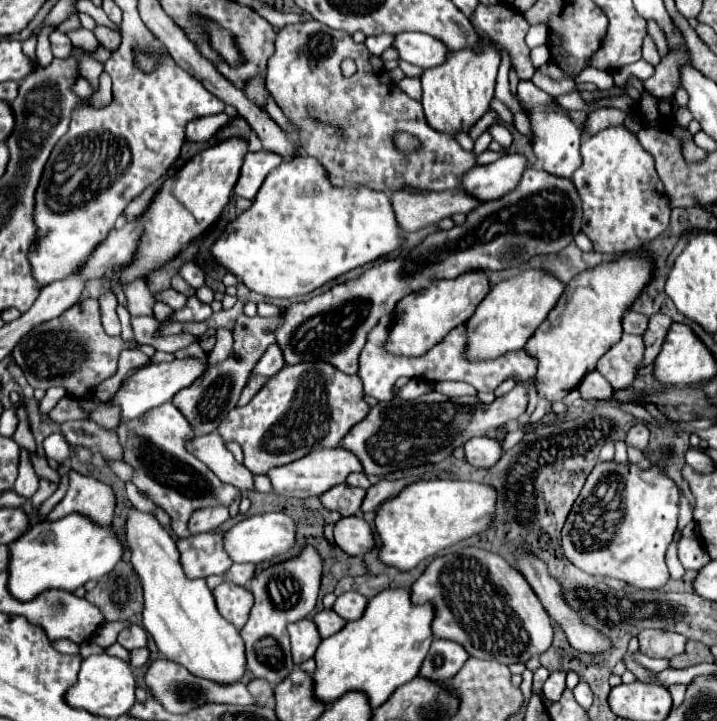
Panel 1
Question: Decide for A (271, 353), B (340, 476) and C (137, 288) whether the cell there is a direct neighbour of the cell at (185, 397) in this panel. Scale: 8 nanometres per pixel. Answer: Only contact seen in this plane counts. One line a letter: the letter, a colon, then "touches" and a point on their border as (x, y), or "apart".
A: touches (261, 356)
B: apart
C: apart

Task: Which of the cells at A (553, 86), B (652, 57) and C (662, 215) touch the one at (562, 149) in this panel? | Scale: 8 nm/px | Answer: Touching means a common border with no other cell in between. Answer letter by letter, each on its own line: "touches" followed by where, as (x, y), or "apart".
A: touches (540, 89)
B: apart
C: touches (581, 159)

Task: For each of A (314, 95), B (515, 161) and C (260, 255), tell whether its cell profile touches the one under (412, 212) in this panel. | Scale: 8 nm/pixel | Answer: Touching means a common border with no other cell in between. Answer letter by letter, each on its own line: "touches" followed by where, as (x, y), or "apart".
A: touches (425, 191)
B: touches (470, 195)
C: touches (394, 215)

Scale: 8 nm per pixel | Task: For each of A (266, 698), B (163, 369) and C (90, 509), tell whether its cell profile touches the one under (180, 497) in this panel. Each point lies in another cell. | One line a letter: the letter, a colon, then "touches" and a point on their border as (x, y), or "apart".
A: apart
B: touches (146, 411)
C: apart

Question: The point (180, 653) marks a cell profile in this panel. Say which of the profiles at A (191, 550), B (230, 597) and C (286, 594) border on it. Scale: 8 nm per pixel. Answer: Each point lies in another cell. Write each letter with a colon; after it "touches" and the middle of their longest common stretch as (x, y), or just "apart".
A: touches (183, 567)
B: touches (221, 614)
C: touches (244, 648)

